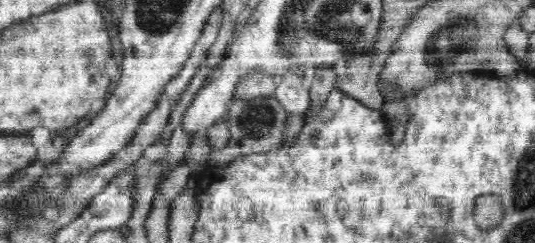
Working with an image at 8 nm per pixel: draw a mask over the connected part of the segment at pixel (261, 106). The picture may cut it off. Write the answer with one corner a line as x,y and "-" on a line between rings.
274,95
249,98
249,100
233,97
228,108
226,122
230,127
230,144
226,149
212,151
208,158
208,165
225,167
233,159
242,155
267,153
284,146
288,113

